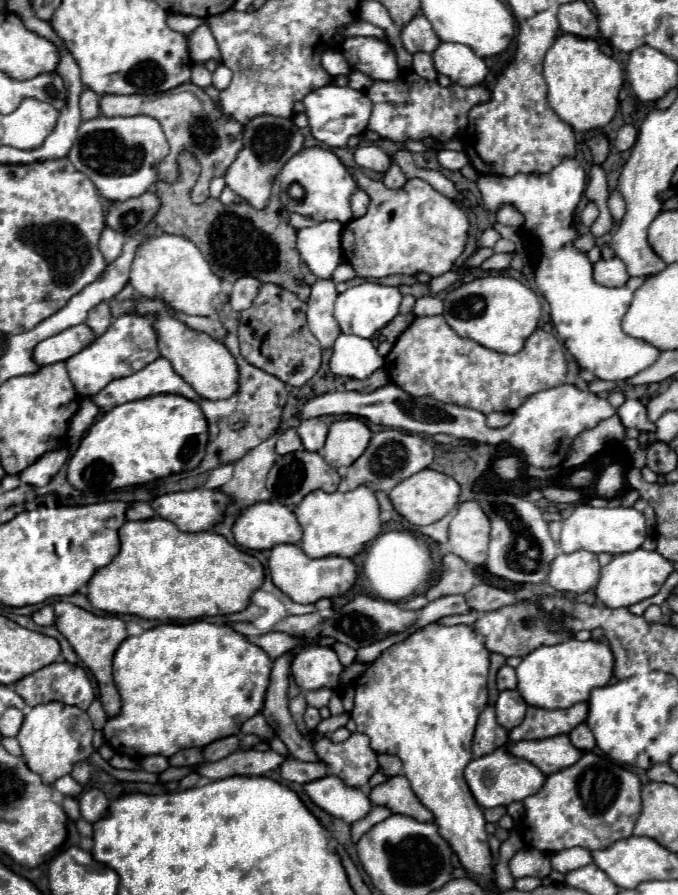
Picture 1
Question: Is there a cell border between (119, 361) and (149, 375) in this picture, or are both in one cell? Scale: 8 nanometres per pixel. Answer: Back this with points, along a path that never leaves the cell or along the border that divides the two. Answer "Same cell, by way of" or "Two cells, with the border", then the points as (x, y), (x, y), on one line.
Two cells, with the border (88, 397), (100, 392), (112, 380), (131, 376), (141, 367), (148, 365), (160, 356)

